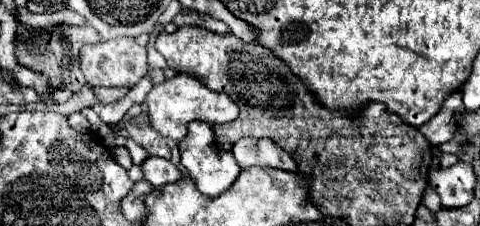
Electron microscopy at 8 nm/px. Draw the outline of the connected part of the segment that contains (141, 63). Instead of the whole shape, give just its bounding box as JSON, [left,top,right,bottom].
[80,37,148,87]

